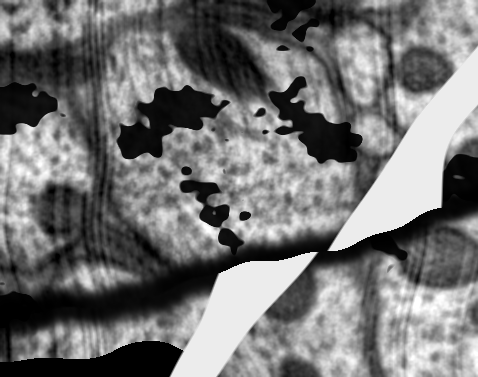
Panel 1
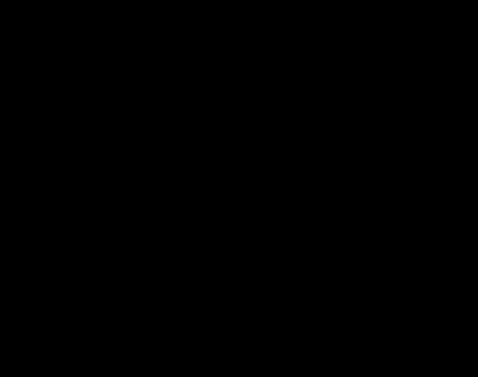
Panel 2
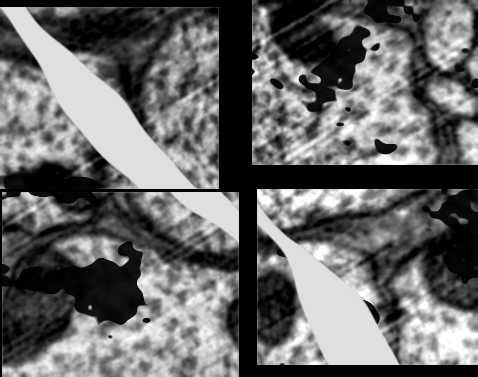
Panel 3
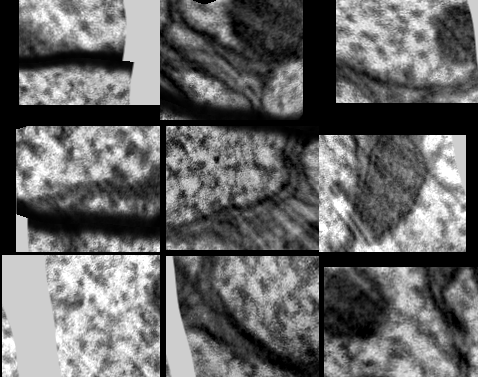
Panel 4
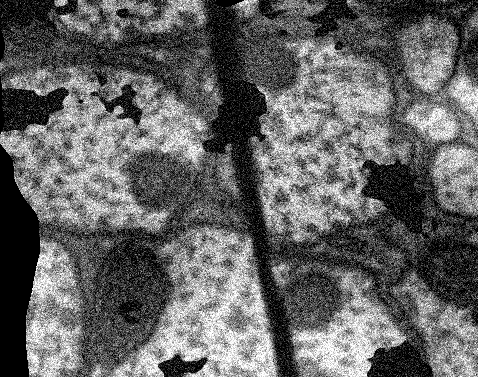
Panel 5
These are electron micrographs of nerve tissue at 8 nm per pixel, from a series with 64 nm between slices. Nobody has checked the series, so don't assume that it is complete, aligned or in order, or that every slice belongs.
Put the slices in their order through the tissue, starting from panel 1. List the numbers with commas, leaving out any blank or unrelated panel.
1, 3, 4, 5

